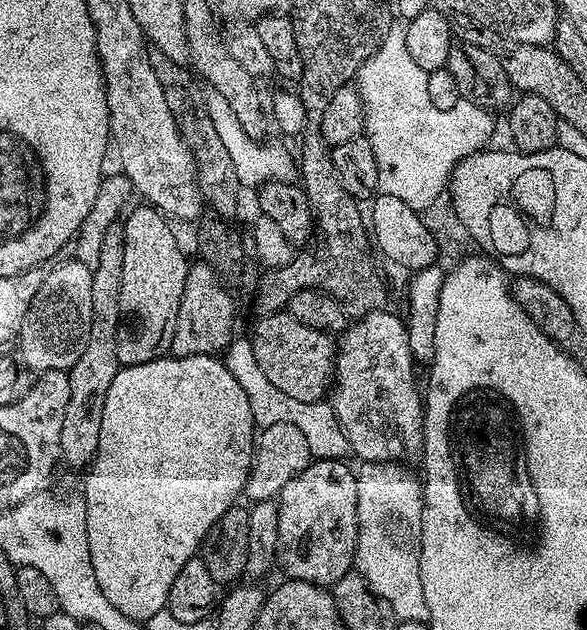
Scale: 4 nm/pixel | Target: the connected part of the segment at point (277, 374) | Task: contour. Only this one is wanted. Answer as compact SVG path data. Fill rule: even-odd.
M286 310L262 314L257 319L254 336L249 337L249 342L256 354L256 362L260 362L260 370L264 370L264 378L288 394L288 398L309 404L319 403L327 395L334 378L335 337L320 330L312 330L312 326L304 326L304 322Z

